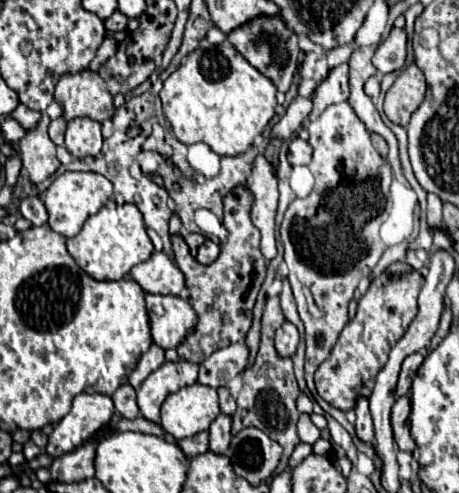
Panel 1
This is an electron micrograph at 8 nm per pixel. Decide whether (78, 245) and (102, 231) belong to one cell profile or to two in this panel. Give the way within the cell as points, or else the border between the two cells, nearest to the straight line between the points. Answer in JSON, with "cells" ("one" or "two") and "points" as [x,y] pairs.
{"cells":"one","points":[[89,238]]}

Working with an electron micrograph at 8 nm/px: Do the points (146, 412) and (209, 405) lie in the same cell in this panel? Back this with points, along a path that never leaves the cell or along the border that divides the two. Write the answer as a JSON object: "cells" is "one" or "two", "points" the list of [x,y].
{"cells":"two","points":[[160,424],[161,406],[167,399],[167,396],[198,381]]}

